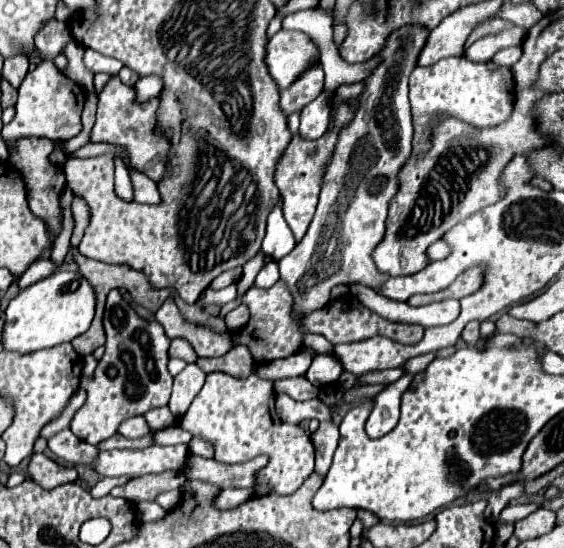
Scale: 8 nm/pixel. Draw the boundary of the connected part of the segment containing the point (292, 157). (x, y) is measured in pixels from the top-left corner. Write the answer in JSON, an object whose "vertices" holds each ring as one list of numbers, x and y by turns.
{"vertices":[[340,104,338,112,336,112,336,126,332,132,326,132,322,138,318,140,302,140,300,136,294,136,290,146,284,150,278,166,276,166,276,186,280,188,280,194,284,198,284,218,296,238,296,242,302,240,302,236,306,234,308,230,308,224,314,216,314,208,316,208,316,202,318,202,318,192,320,192,320,178,322,178,322,172,324,172,324,164,328,162,330,154,332,154,332,148,336,144,336,134,338,130,352,118,352,112,350,112,350,106,346,104]]}

